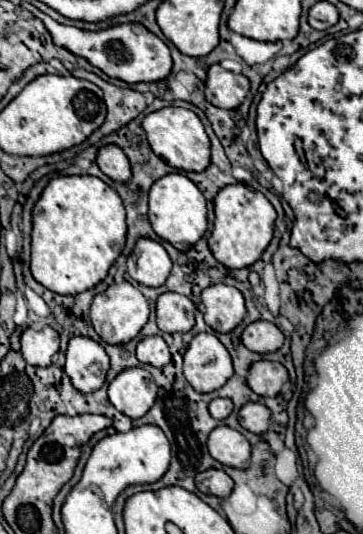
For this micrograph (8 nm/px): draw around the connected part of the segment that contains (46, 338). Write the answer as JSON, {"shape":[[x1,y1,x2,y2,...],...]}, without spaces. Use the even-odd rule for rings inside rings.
{"shape":[[44,327,40,331,26,329,22,333,20,343,22,343,24,359,36,367,48,367,60,347,58,333,52,327]]}

